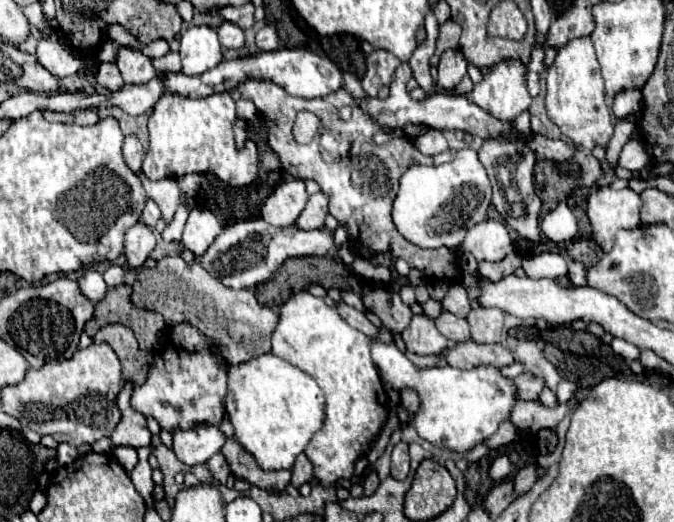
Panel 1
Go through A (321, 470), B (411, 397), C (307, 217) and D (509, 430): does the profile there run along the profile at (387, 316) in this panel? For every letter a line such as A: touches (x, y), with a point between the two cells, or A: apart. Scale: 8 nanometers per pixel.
A: touches (388, 329)
B: apart
C: apart
D: apart

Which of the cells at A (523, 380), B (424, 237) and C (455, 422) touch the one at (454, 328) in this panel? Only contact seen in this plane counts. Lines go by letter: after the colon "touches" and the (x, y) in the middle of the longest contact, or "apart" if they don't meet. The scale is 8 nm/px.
A: apart
B: apart
C: apart

